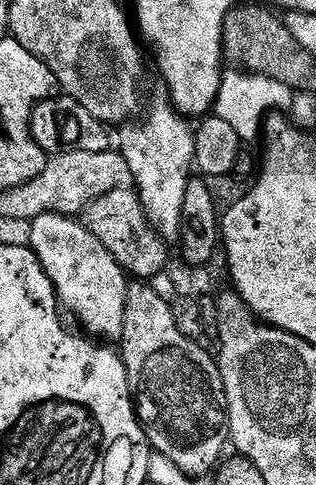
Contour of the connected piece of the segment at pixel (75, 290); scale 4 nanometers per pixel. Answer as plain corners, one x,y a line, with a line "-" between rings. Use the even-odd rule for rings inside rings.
49,212
29,221
29,248
48,274
59,305
71,312
94,338
121,337
128,276
112,254
83,226
81,219

